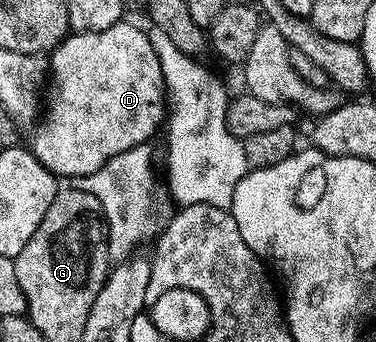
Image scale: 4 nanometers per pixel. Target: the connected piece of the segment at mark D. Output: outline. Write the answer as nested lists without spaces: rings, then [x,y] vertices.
[[[121,21],[110,25],[101,31],[76,31],[69,34],[67,39],[63,39],[59,45],[51,52],[52,69],[50,65],[50,83],[52,79],[52,92],[48,95],[48,108],[44,111],[44,120],[40,124],[37,122],[36,136],[30,142],[30,150],[33,155],[38,157],[38,161],[47,171],[52,172],[57,177],[68,177],[90,175],[98,169],[102,169],[104,163],[116,154],[122,154],[134,149],[140,144],[147,144],[151,135],[156,131],[156,125],[160,121],[160,105],[162,109],[162,82],[159,67],[159,59],[152,48],[150,38],[147,34],[140,32],[132,23]]]

